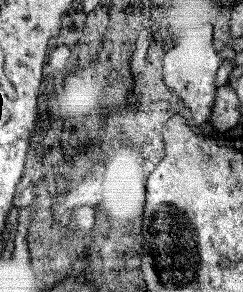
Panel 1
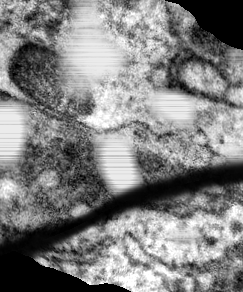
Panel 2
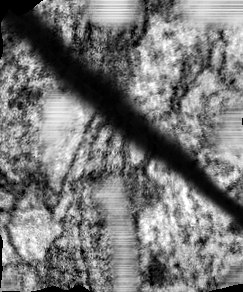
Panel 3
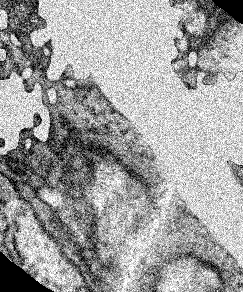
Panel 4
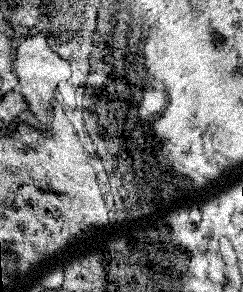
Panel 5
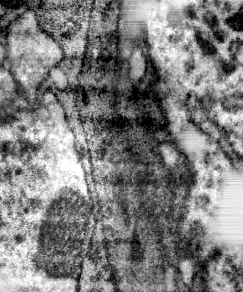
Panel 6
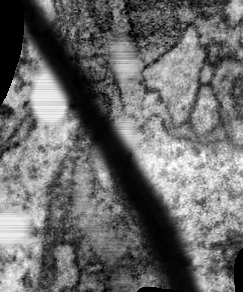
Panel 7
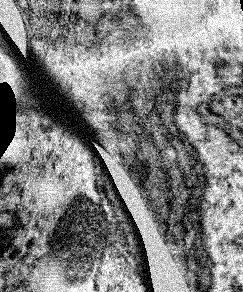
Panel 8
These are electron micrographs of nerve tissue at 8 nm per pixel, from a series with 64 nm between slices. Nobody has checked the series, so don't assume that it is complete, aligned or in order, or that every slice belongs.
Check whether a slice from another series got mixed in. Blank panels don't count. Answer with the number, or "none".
none

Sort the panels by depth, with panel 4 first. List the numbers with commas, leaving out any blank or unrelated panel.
4, 1, 2, 7, 8, 6, 5, 3

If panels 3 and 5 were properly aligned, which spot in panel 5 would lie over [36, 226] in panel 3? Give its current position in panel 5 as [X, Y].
[37, 69]

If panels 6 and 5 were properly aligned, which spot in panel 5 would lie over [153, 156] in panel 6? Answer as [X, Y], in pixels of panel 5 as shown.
[168, 178]

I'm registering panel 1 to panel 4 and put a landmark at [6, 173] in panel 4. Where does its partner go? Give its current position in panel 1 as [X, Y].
[39, 79]

